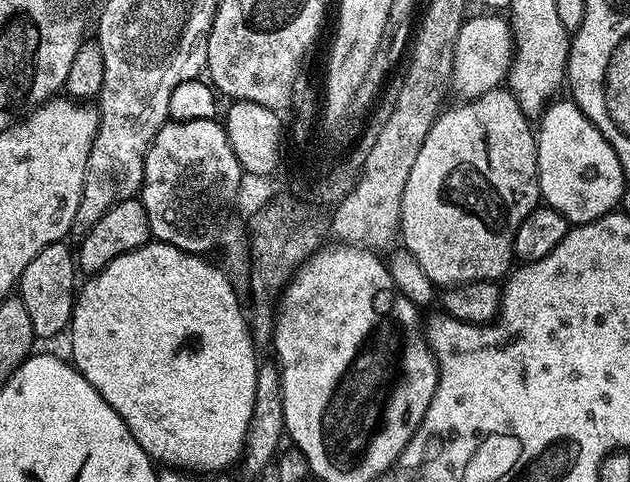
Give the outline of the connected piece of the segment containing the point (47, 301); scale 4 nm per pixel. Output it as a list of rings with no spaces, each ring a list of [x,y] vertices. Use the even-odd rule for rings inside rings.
[[[65,240],[52,243],[24,267],[24,275],[17,283],[16,289],[20,294],[24,307],[28,307],[28,315],[32,319],[32,331],[35,338],[54,337],[57,333],[65,334],[74,313],[76,300],[76,257],[66,246]]]

